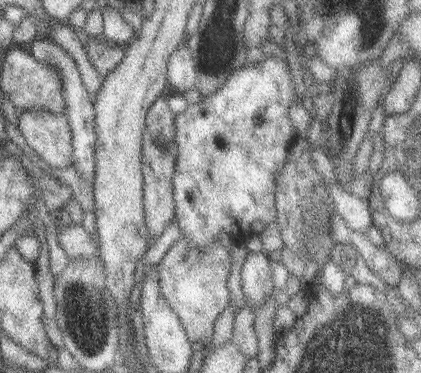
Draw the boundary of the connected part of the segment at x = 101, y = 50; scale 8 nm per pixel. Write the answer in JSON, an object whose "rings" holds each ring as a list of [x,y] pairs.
{"rings":[[[84,38],[84,49],[94,71],[104,78],[109,71],[114,69],[115,65],[120,63],[124,46],[118,47],[117,45],[106,44],[98,38]]]}

